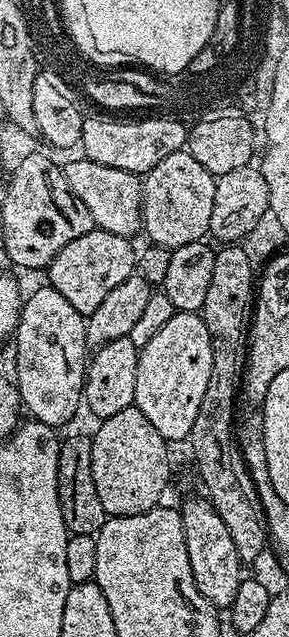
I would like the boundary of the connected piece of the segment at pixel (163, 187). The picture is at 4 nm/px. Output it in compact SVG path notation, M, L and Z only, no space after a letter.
M183 148L172 152L156 168L142 178L142 230L155 246L169 250L184 244L203 241L209 235L212 220L212 200L216 196L215 175L204 168Z

